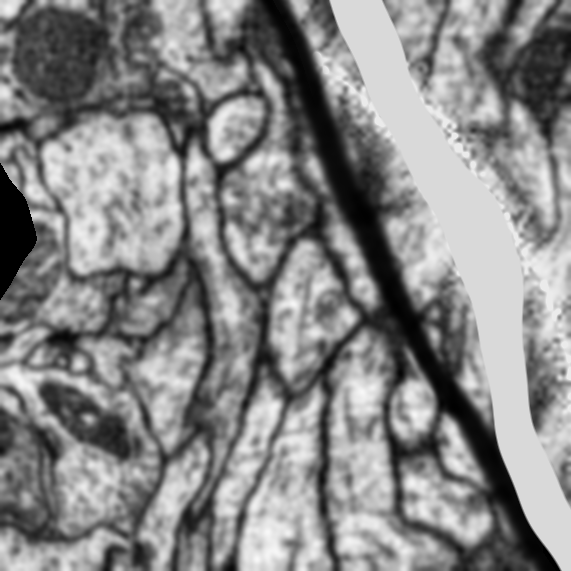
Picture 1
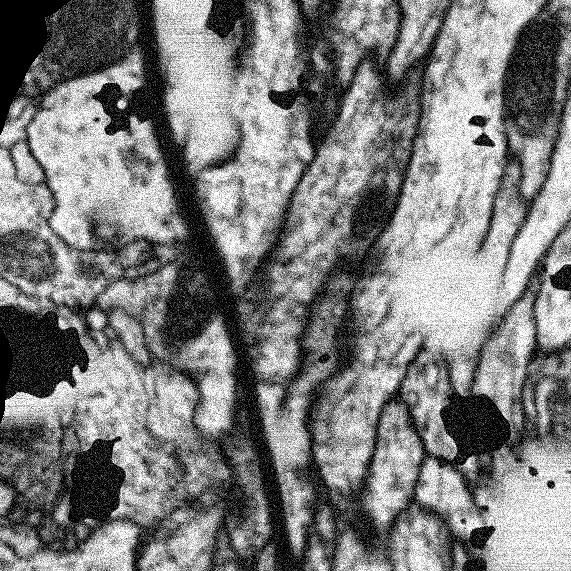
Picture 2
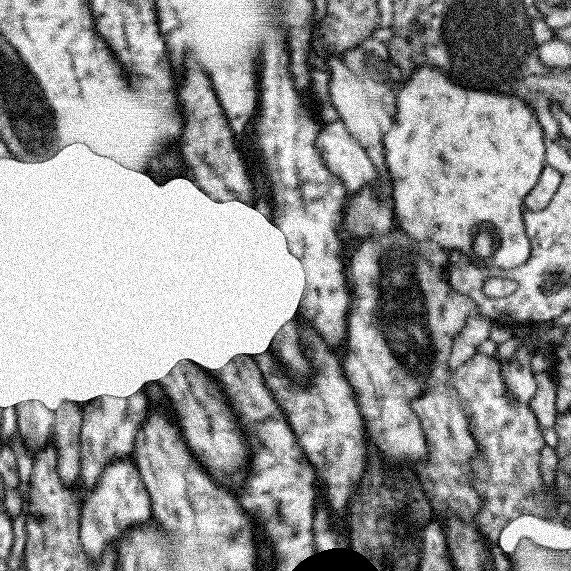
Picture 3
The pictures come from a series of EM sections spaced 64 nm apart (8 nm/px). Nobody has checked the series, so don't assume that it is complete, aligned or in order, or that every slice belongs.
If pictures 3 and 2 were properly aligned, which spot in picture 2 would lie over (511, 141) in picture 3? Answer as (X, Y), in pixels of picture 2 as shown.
(59, 119)

